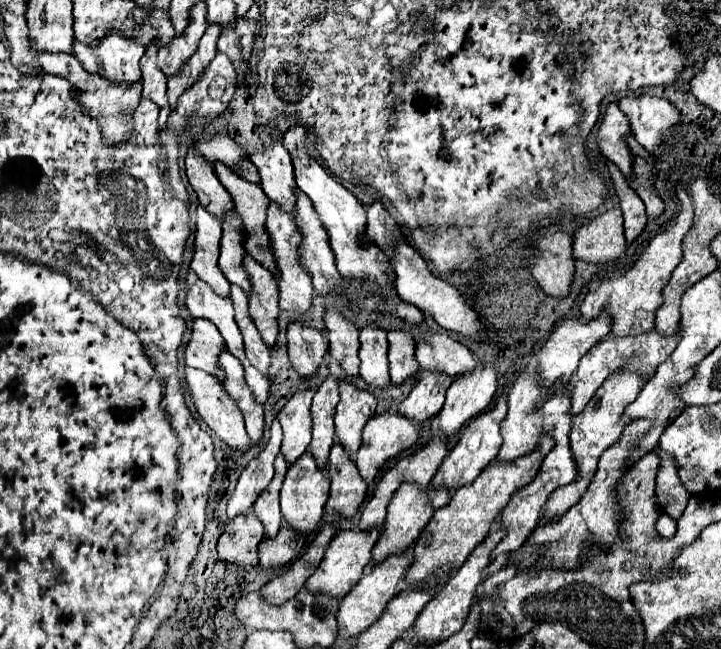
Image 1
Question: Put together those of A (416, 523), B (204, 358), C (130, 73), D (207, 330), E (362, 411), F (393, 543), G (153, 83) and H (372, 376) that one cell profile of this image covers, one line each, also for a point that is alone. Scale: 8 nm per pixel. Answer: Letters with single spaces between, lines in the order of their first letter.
A F
B D
C
E
G
H

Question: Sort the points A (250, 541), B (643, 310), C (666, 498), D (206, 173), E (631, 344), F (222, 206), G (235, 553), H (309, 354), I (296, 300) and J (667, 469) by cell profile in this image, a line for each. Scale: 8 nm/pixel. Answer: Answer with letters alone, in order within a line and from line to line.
A G
B
C J
D F
E
H
I

